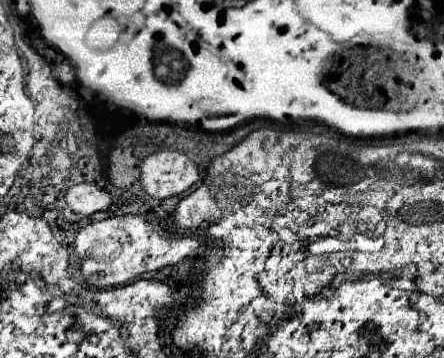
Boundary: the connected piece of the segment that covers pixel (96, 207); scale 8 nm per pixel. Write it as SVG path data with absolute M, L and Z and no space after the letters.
M80 183L66 191L66 203L74 213L88 217L92 213L108 209L112 203L112 197L106 189L94 183Z

